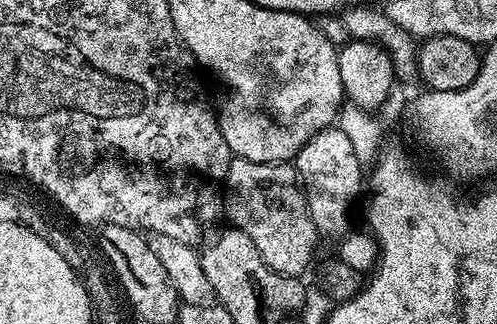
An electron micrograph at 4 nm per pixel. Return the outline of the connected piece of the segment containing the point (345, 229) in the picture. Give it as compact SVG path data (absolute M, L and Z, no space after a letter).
M337 127L321 129L305 143L302 151L298 151L298 155L294 158L294 164L296 176L300 178L304 190L304 198L310 211L310 219L314 219L314 227L323 236L325 233L328 237L336 237L335 239L343 238L353 228L352 204L355 203L356 196L360 193L360 184L363 181L365 184L366 181L366 173L363 173L365 170L362 168L358 157L356 157L352 144Z

